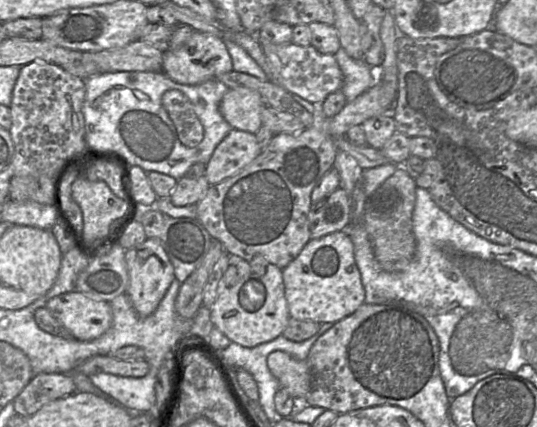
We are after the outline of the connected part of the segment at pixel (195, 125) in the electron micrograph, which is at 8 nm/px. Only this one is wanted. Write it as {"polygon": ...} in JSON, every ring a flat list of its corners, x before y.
{"polygon":[[168,90,162,96,162,105,181,143,186,147,197,146,203,139,203,126,189,99,178,90]]}

